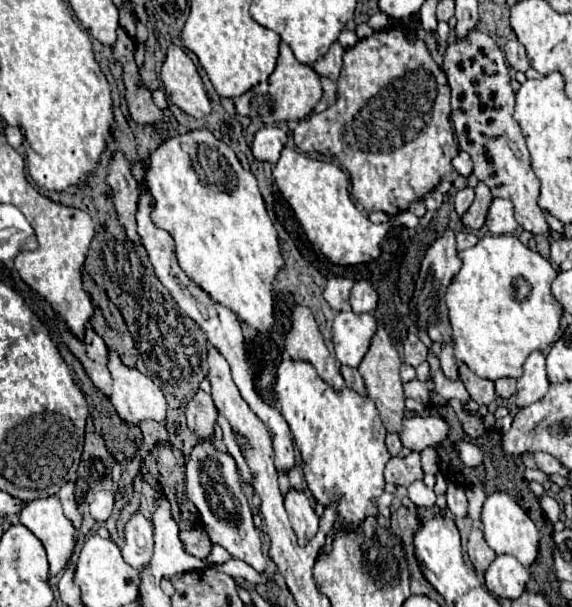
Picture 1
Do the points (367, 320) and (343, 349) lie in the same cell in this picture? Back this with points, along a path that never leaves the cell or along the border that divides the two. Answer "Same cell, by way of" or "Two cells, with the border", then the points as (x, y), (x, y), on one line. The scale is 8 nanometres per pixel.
Same cell, by way of (361, 338)

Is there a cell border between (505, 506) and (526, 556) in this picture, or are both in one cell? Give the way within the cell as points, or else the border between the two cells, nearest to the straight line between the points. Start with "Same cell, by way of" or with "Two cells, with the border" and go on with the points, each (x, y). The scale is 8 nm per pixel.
Same cell, by way of (512, 534)

